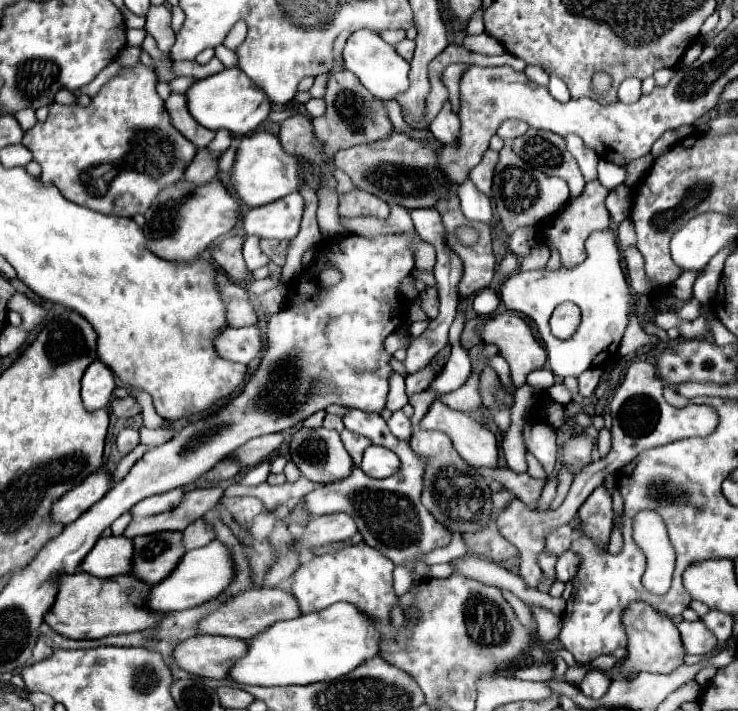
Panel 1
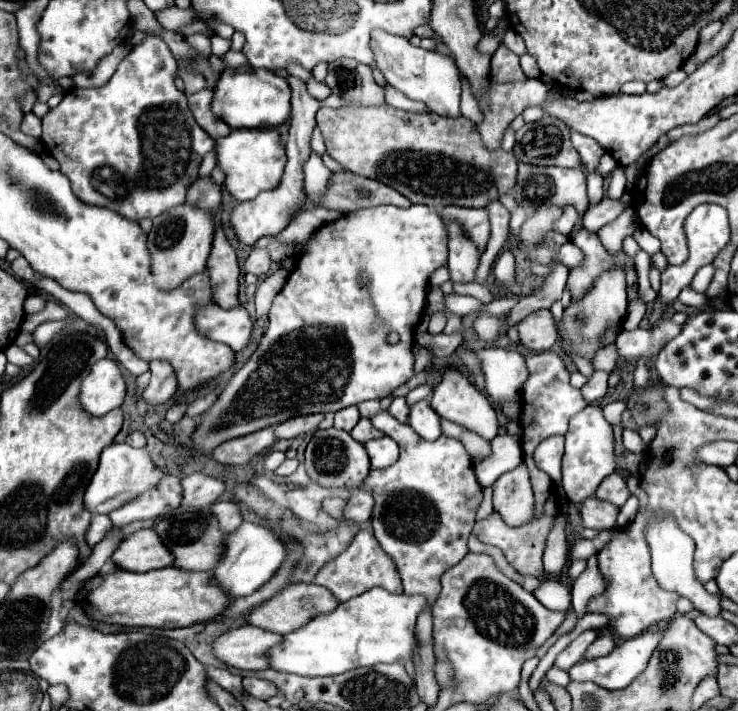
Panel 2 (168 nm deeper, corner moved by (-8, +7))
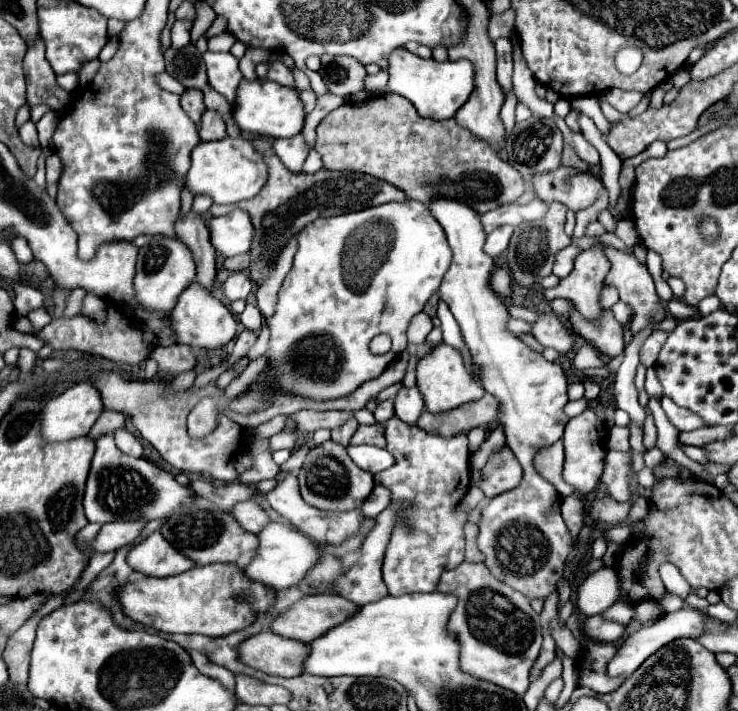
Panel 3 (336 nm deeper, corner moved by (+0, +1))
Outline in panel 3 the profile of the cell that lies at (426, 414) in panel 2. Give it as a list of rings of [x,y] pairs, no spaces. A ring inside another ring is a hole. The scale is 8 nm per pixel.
[[[402,386],[396,394],[396,400],[394,400],[394,412],[400,420],[408,422],[408,424],[416,424],[418,416],[422,414],[424,410],[424,400],[418,392],[418,388],[406,388]]]

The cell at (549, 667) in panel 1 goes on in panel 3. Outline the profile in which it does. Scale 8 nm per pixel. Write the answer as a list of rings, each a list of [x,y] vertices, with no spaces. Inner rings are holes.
[[[590,616],[584,620],[584,634],[592,640],[600,640],[600,642],[614,642],[624,634],[626,626],[606,620],[602,616]]]

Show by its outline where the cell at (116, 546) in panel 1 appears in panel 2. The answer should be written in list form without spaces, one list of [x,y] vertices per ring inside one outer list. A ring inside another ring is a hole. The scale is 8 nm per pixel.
[[[138,530],[120,542],[112,554],[112,562],[122,570],[148,572],[170,566],[170,554],[166,546],[158,542],[154,530]]]

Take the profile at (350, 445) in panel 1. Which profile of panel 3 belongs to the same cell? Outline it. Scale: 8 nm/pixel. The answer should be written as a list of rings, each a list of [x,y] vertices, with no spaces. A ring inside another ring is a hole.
[[[372,424],[372,426],[360,426],[356,430],[356,434],[352,436],[350,444],[372,444],[378,448],[386,446],[386,438],[384,438],[384,426],[382,424]]]

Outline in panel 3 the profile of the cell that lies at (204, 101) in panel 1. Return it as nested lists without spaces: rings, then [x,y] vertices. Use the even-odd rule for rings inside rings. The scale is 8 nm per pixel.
[[[242,80],[234,106],[234,120],[244,132],[252,132],[266,138],[292,138],[302,132],[306,110],[296,88],[274,84],[270,80]]]

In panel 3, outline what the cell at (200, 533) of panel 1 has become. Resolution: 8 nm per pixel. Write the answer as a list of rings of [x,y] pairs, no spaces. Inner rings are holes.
[[[256,500],[236,504],[232,514],[242,524],[242,528],[246,528],[248,532],[254,532],[254,534],[260,534],[264,530],[264,526],[270,524],[270,516],[264,512],[264,508]]]

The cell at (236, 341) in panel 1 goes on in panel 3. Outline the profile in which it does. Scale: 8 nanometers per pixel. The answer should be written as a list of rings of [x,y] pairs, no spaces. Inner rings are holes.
[[[192,282],[186,288],[186,292],[182,292],[178,296],[178,302],[176,302],[174,310],[170,312],[170,328],[172,328],[176,344],[188,344],[188,346],[212,350],[212,348],[220,348],[220,346],[228,344],[234,338],[236,320],[228,312],[228,308],[212,296],[212,292],[208,292],[202,284]]]

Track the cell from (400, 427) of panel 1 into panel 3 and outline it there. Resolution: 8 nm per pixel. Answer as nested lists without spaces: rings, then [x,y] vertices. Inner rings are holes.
[[[384,400],[384,402],[378,402],[378,408],[374,410],[374,418],[376,422],[384,424],[386,420],[390,420],[394,416],[394,406],[392,406],[392,400]]]

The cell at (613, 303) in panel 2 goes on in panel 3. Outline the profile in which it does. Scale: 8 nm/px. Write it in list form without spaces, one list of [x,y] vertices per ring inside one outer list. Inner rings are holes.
[[[604,286],[604,290],[602,290],[602,302],[600,302],[602,308],[610,310],[616,302],[618,302],[618,290],[614,286]]]

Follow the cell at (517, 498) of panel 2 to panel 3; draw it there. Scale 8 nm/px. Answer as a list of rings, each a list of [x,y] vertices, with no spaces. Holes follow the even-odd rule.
[[[504,444],[496,452],[490,454],[482,474],[484,474],[484,480],[476,482],[476,486],[488,498],[494,498],[500,492],[506,492],[506,490],[518,486],[522,480],[523,471],[522,466],[518,464],[518,460],[514,456],[514,452],[510,450],[510,446]]]

